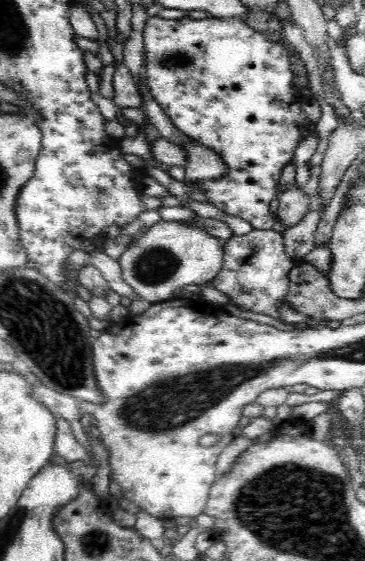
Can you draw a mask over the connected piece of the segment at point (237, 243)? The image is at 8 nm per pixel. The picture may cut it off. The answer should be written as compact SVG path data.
M253 229L246 235L235 235L223 245L221 271L210 281L218 291L225 293L234 305L243 310L282 318L282 303L287 296L288 275L295 261L288 255L284 237L272 229Z

